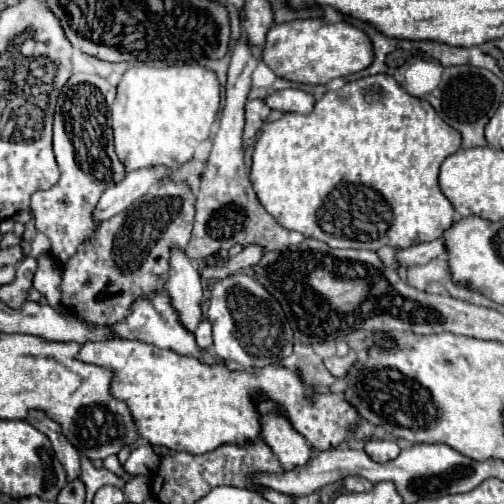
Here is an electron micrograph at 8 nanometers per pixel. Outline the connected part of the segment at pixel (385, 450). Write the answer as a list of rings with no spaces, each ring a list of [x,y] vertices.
[[[372,439],[366,443],[364,451],[370,455],[370,459],[374,459],[376,463],[386,463],[386,461],[392,461],[398,457],[400,453],[400,447],[396,441],[378,441],[378,439]]]

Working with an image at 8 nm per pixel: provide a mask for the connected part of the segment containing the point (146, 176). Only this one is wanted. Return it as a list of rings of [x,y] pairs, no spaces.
[[[152,167],[152,169],[142,169],[142,171],[132,171],[132,173],[126,173],[126,177],[108,187],[96,207],[94,207],[94,221],[100,223],[100,221],[106,221],[118,213],[122,213],[130,203],[134,203],[134,199],[142,197],[154,183],[162,181],[166,177],[166,169],[164,167]]]

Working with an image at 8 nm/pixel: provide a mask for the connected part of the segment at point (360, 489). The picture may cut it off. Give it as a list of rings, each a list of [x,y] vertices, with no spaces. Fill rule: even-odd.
[[[346,477],[344,487],[350,493],[366,493],[366,491],[370,491],[374,487],[374,483],[370,483],[368,479],[362,479],[362,477]]]

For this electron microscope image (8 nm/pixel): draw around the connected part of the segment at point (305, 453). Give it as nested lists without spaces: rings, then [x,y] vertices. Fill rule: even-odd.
[[[262,401],[258,405],[262,413],[262,437],[280,459],[284,471],[292,471],[298,465],[306,465],[310,461],[310,445],[306,439],[288,423],[276,403]]]

